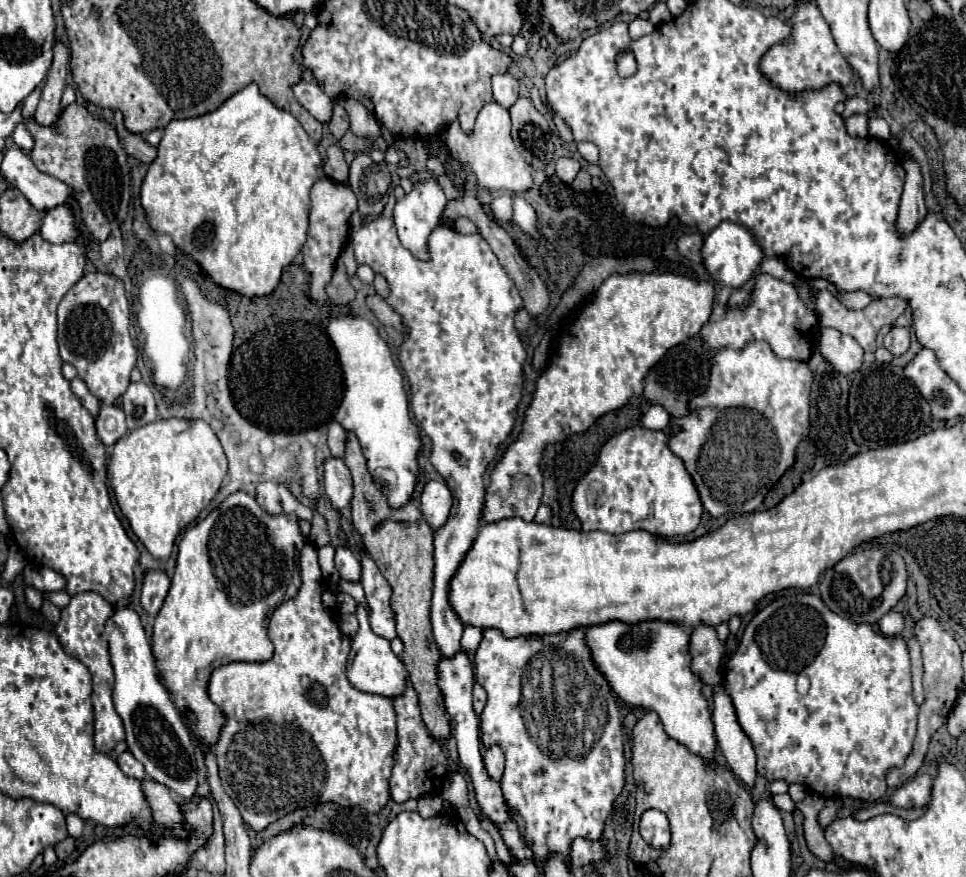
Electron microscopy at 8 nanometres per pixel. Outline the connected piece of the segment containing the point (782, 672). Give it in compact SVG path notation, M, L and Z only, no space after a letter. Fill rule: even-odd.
M791 594L791 596L781 596L771 600L763 610L759 610L751 622L745 626L743 636L739 640L739 648L729 658L725 666L725 678L723 678L725 692L731 696L737 722L741 730L747 734L751 740L755 754L757 754L757 774L767 778L769 782L773 780L785 780L785 782L797 782L803 784L809 792L817 792L825 798L855 798L855 800L865 800L865 802L875 802L887 794L887 770L891 768L901 768L911 754L913 740L915 740L915 728L917 728L917 704L913 702L911 696L911 660L909 660L909 650L907 644L901 636L883 636L881 632L875 632L871 624L855 624L853 620L841 618L839 614L831 612L819 596L813 594ZM805 666L811 666L811 692L805 696L797 694L795 680Z

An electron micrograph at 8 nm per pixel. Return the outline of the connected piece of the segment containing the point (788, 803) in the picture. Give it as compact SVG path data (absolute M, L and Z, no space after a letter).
M779 794L779 796L773 796L771 800L773 800L773 804L775 804L781 812L793 812L793 808L795 808L793 800L789 798L789 794Z

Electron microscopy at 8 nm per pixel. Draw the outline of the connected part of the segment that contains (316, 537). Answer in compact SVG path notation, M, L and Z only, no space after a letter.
M315 512L311 534L309 534L309 542L315 544L315 548L321 548L321 546L329 544L329 540L331 538L329 538L329 532L327 532L327 522L325 522L325 518L319 512Z

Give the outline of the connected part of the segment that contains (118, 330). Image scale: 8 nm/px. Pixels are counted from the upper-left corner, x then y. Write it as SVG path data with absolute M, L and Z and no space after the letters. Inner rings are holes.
M105 272L83 274L81 280L65 294L57 310L59 316L59 350L65 362L71 362L77 368L77 376L87 384L91 394L101 402L113 404L129 386L129 374L137 362L137 350L129 334L129 302L125 296L123 282L117 276Z

